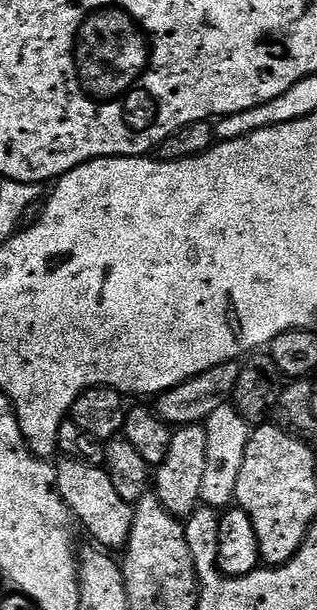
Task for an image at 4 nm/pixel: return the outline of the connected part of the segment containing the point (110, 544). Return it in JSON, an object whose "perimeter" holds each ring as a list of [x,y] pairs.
{"perimeter":[[[62,458],[56,464],[57,491],[71,512],[72,518],[94,539],[98,548],[117,553],[129,544],[134,504],[123,501],[104,466],[87,465],[83,461]]]}

